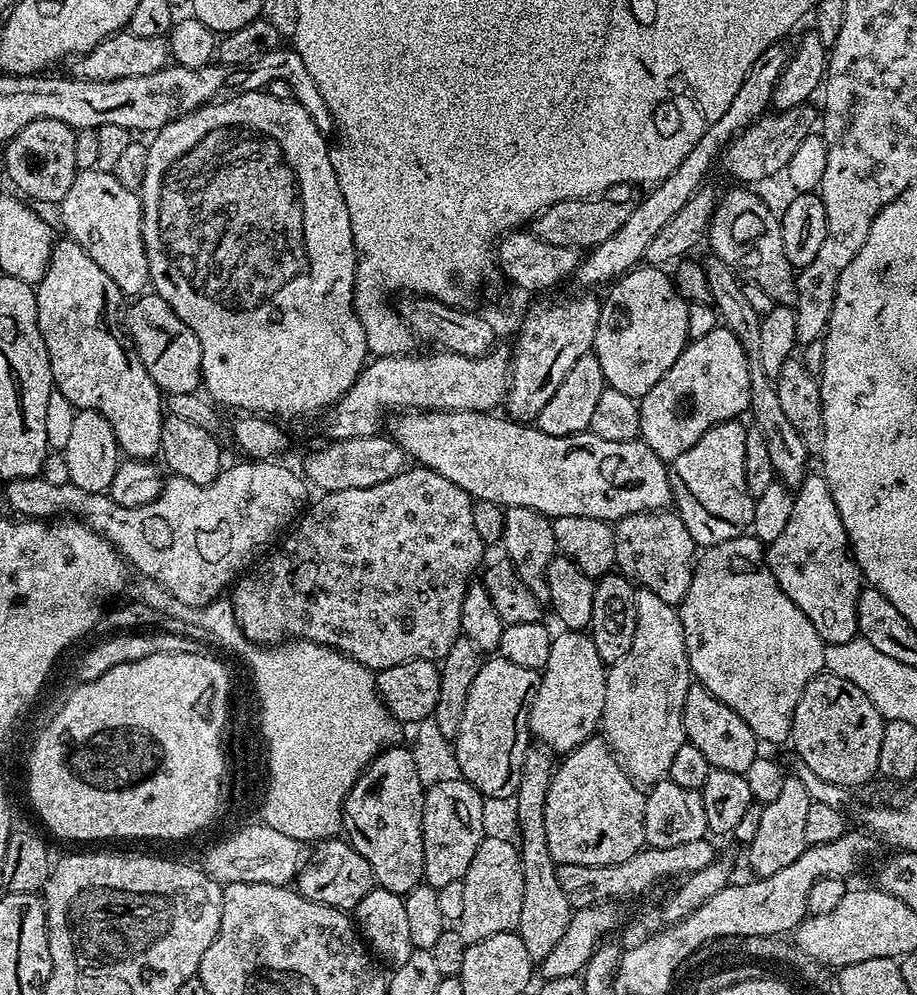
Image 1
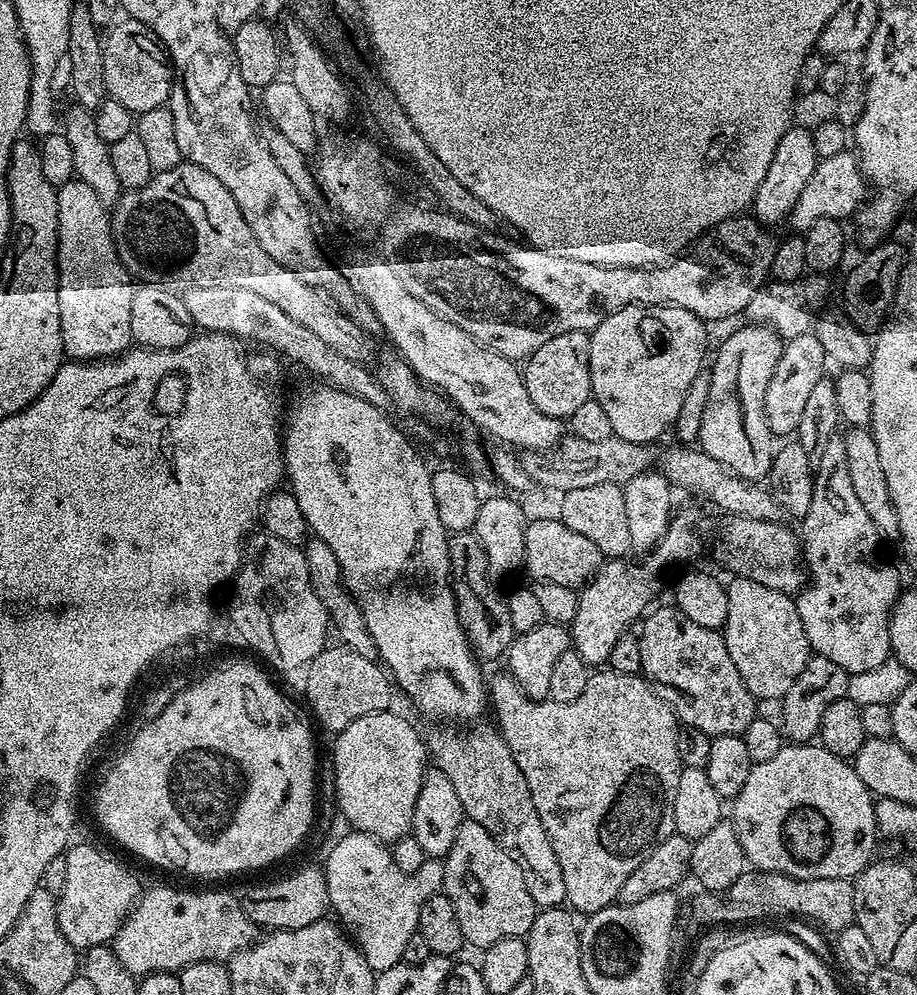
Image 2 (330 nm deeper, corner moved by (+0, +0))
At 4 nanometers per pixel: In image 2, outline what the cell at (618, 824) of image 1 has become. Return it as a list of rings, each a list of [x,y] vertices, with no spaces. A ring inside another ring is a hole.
[[[596,670],[586,682],[586,690],[574,702],[550,699],[529,700],[516,686],[516,679],[501,674],[487,681],[491,707],[496,707],[498,731],[518,762],[518,770],[530,786],[534,810],[546,826],[554,846],[554,858],[562,866],[569,909],[591,914],[617,903],[622,882],[642,866],[658,842],[675,833],[674,790],[678,790],[681,762],[678,758],[678,721],[672,707],[658,698],[643,675]]]

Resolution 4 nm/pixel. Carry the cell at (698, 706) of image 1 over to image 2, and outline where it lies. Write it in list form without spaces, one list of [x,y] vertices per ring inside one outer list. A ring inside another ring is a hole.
[[[668,606],[657,612],[649,611],[639,625],[638,635],[642,646],[641,673],[658,698],[672,707],[672,713],[683,727],[702,730],[702,734],[713,738],[744,735],[744,731],[758,716],[758,701],[750,694],[750,690],[746,690],[742,674],[738,674],[738,669],[734,667],[730,650],[726,650],[726,642],[717,629],[698,626],[698,622],[686,618],[686,614],[682,614],[676,607]]]

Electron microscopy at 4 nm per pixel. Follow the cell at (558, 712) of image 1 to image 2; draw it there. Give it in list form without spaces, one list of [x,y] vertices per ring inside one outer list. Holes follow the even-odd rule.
[[[673,515],[668,521],[668,529],[663,538],[647,554],[639,557],[640,564],[633,558],[605,559],[596,575],[579,589],[578,612],[574,614],[574,622],[570,626],[570,644],[589,666],[604,666],[608,663],[608,655],[614,642],[622,638],[649,611],[652,599],[660,592],[660,575],[671,564],[684,564],[687,560],[696,560],[700,556],[700,538],[696,534],[696,526],[688,516]]]

